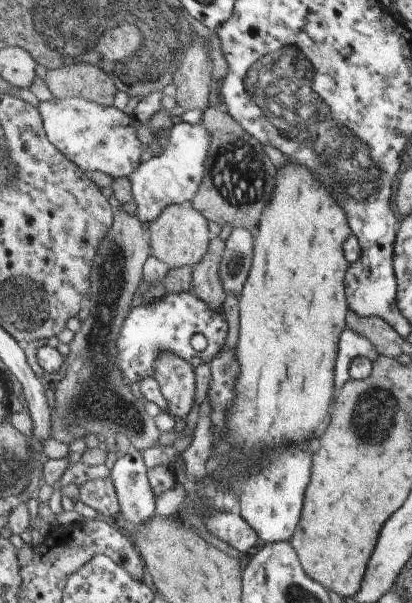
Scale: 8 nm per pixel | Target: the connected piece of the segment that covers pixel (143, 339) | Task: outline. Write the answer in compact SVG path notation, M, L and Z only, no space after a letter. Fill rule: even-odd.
M193 289L182 292L168 292L158 300L141 303L132 309L118 338L118 364L131 384L139 384L145 378L154 376L156 374L156 363L164 352L174 353L177 357L189 362L194 368L205 365L205 363L210 364L221 353L223 345L227 341L227 333L229 333L229 323L227 323L227 317L223 314L222 309L212 308ZM197 333L201 333L207 339L208 345L202 351L193 349L193 345L191 345L191 339Z

